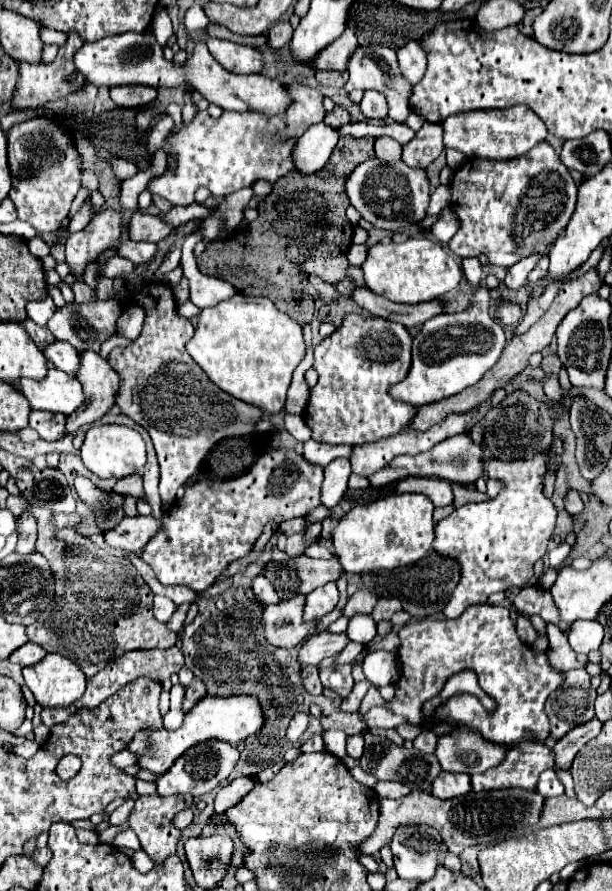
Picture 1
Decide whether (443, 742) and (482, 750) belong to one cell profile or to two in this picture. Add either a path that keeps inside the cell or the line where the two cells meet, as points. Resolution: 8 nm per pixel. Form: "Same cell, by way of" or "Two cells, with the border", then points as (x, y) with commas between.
Same cell, by way of (462, 746)

